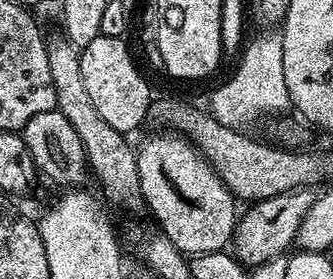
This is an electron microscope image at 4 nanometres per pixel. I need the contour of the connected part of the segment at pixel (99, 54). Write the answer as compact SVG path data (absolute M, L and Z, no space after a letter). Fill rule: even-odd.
M104 36L91 40L80 51L81 67L83 68L83 81L87 87L87 93L91 95L91 104L99 111L99 116L111 124L121 134L132 135L132 130L137 130L148 119L151 114L151 97L149 98L149 82L141 75L141 70L137 67L137 62L133 59L133 54L124 46L121 38L106 38Z

